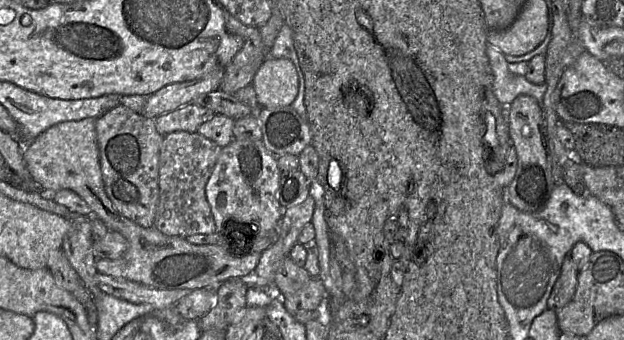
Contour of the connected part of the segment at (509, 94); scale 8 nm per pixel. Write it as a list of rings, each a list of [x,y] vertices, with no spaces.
[[[487,45],[486,53],[494,75],[493,92],[506,102],[506,110],[512,101],[520,95],[529,95],[541,103],[547,86],[544,84],[533,84],[525,76],[515,75],[509,71],[509,62],[505,54],[492,45]]]

